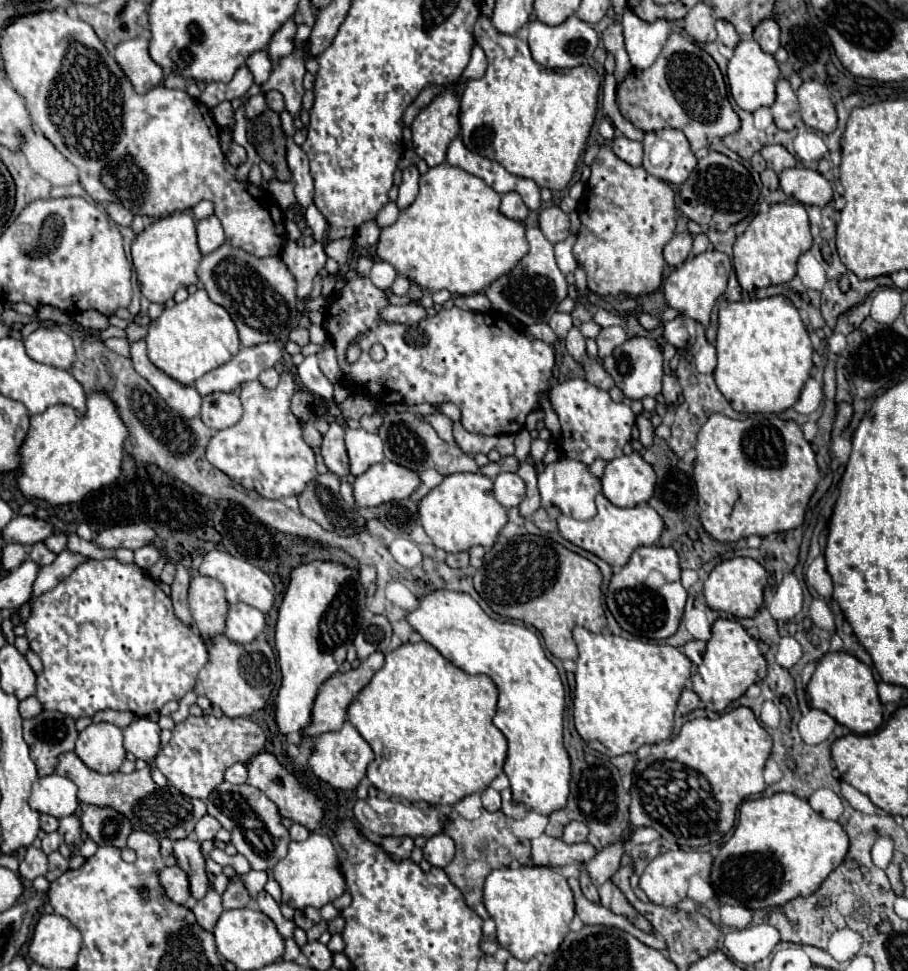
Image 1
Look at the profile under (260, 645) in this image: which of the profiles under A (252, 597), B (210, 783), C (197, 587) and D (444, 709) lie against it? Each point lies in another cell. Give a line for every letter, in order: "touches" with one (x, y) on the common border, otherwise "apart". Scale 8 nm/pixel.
A: apart
B: touches (236, 716)
C: touches (213, 636)
D: apart

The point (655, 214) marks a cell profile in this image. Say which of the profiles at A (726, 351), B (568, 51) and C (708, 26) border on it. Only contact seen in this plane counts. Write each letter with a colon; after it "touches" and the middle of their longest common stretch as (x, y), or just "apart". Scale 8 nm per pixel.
A: apart
B: apart
C: apart

